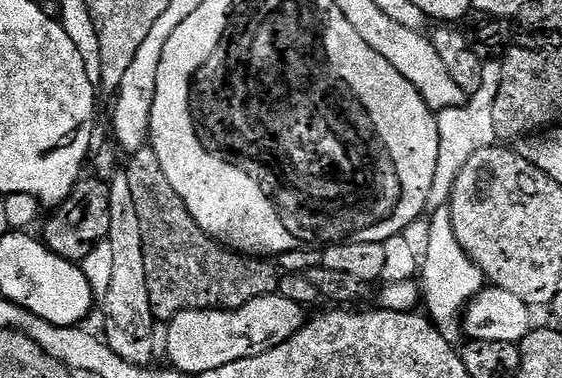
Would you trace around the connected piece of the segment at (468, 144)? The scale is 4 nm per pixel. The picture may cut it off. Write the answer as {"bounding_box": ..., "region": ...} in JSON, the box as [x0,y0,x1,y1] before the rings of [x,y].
{"bounding_box":[425,60,502,214],"region":[[[490,60],[484,64],[483,78],[479,90],[468,96],[466,102],[459,107],[445,108],[438,112],[439,156],[435,167],[434,182],[431,183],[430,194],[427,195],[425,213],[432,214],[449,204],[455,179],[464,163],[477,151],[492,148],[498,142],[495,131],[495,98],[502,82],[502,67],[498,60]]]}

